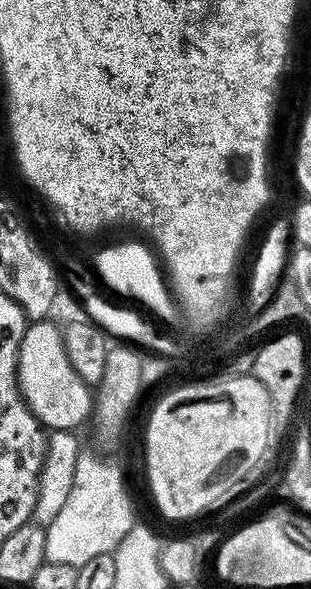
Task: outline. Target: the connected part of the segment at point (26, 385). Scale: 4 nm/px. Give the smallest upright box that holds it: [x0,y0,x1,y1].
[16,320,93,431]

